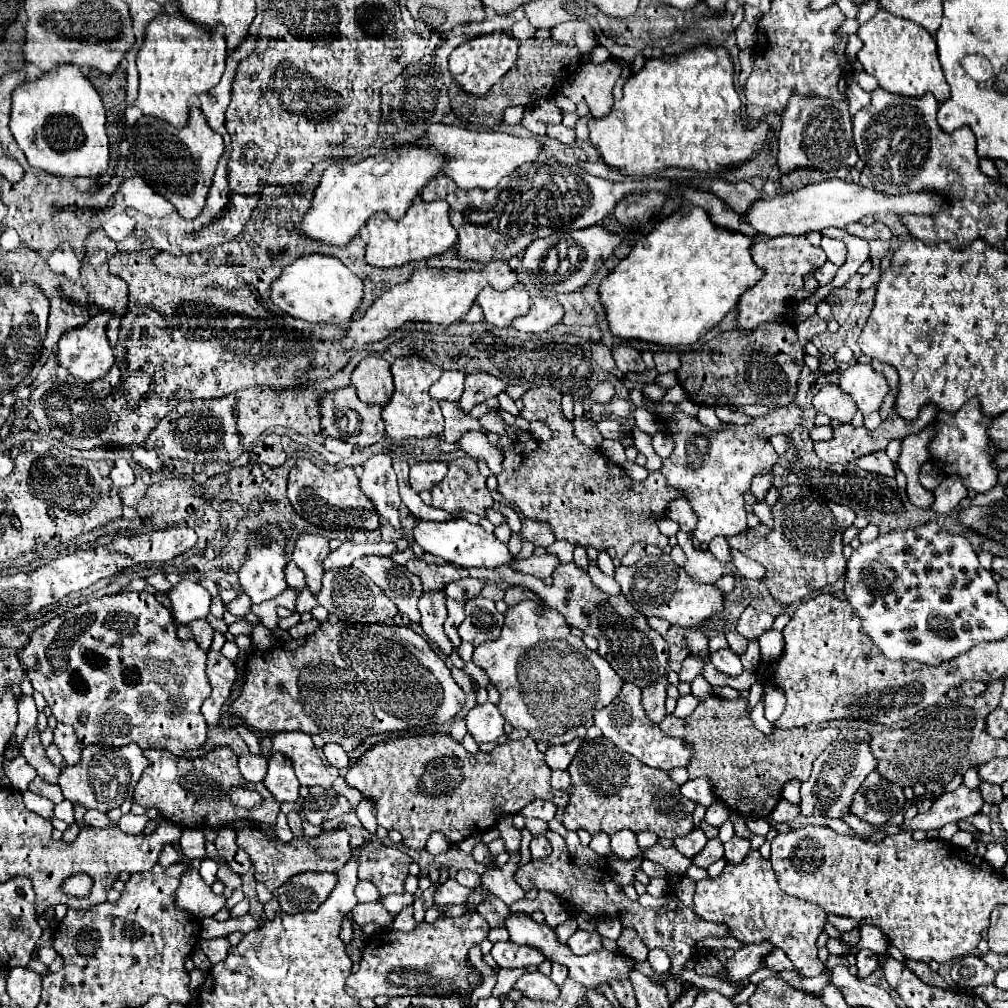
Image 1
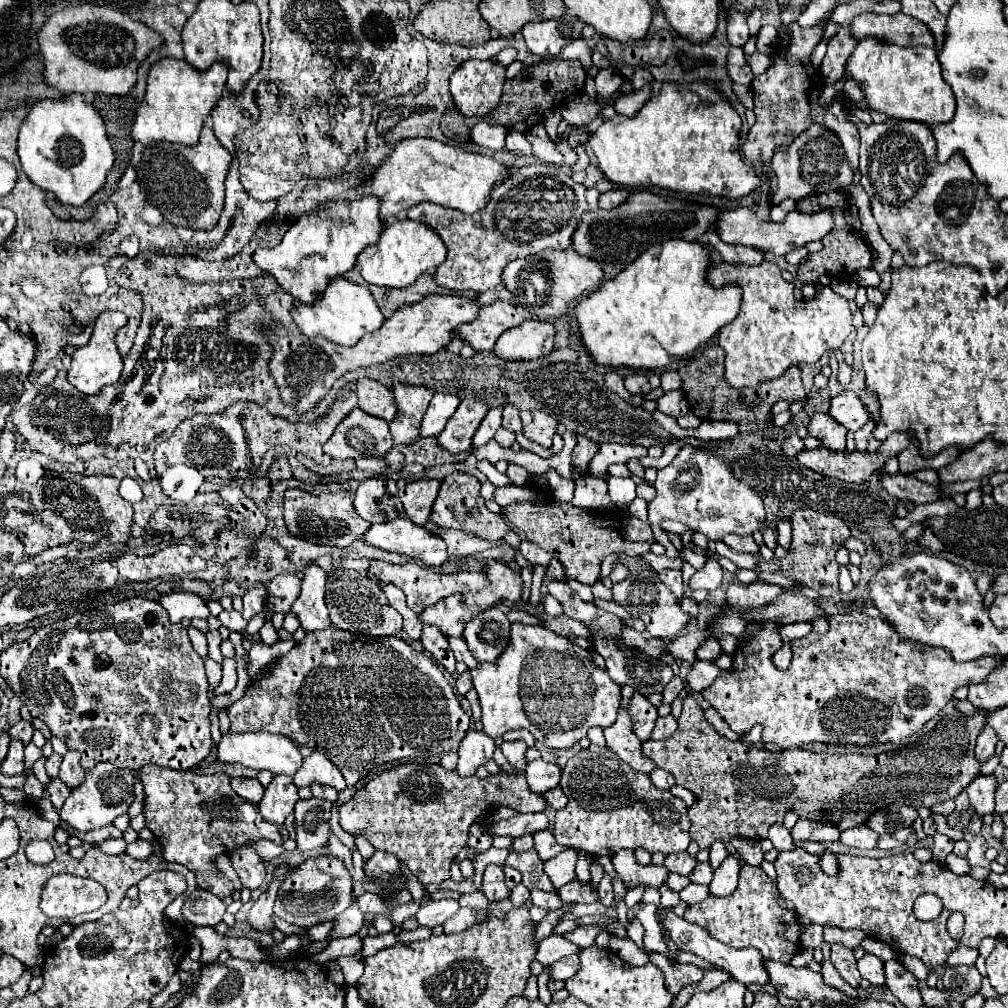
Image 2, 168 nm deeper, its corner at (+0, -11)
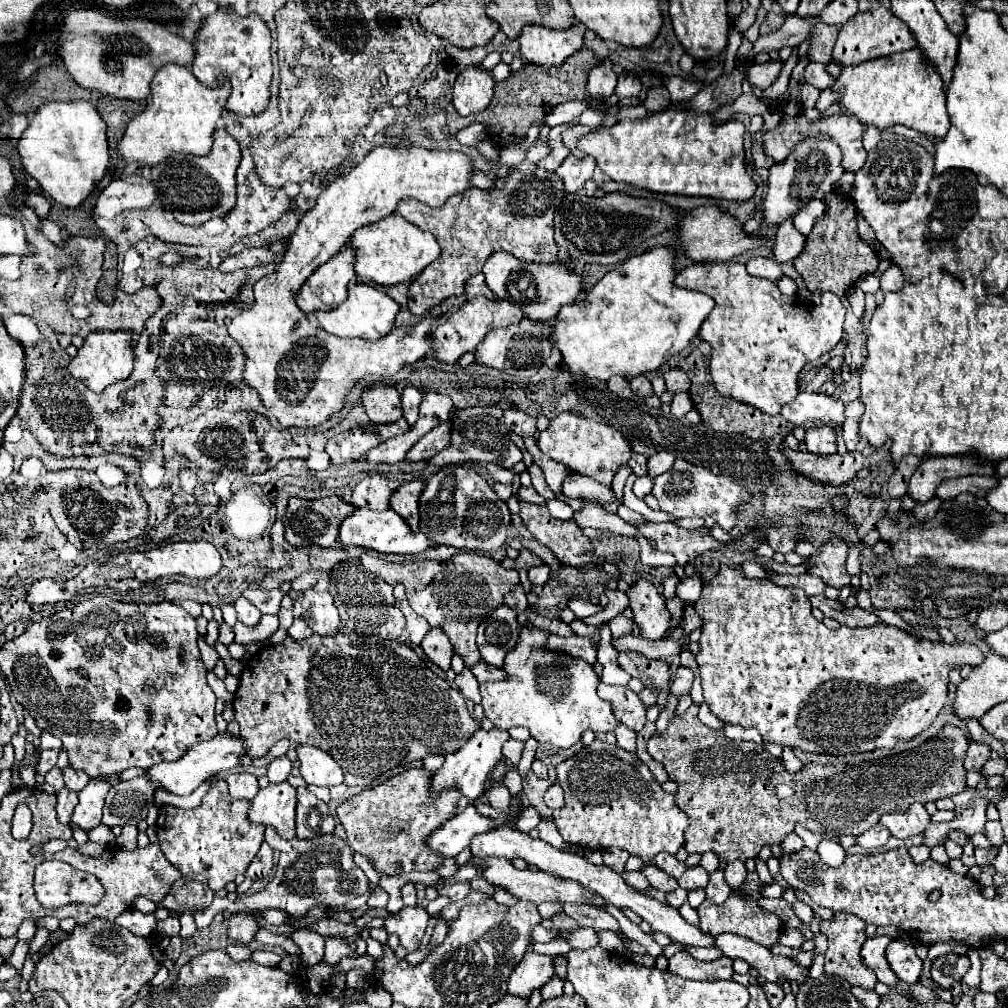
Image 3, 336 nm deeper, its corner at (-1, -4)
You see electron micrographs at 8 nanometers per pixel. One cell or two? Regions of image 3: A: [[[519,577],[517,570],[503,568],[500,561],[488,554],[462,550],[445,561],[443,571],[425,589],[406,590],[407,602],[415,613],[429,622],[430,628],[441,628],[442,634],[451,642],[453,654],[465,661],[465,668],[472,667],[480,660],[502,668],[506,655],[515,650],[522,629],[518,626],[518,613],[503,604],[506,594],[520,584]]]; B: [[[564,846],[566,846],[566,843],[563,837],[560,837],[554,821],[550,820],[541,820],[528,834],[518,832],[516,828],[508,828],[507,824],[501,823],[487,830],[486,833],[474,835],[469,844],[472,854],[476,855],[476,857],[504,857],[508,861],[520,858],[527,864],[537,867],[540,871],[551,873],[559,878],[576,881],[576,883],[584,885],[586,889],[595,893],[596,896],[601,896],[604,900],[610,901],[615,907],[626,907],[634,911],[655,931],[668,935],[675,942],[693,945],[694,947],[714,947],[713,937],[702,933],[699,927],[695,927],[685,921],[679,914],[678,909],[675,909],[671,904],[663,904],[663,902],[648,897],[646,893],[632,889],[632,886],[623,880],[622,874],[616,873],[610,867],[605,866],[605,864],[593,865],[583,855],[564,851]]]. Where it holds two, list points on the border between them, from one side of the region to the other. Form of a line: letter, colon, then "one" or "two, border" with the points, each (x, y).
A: two, border (502, 604), (497, 606), (478, 624), (475, 643), (482, 659)
B: two, border (527, 835), (543, 840), (563, 850)

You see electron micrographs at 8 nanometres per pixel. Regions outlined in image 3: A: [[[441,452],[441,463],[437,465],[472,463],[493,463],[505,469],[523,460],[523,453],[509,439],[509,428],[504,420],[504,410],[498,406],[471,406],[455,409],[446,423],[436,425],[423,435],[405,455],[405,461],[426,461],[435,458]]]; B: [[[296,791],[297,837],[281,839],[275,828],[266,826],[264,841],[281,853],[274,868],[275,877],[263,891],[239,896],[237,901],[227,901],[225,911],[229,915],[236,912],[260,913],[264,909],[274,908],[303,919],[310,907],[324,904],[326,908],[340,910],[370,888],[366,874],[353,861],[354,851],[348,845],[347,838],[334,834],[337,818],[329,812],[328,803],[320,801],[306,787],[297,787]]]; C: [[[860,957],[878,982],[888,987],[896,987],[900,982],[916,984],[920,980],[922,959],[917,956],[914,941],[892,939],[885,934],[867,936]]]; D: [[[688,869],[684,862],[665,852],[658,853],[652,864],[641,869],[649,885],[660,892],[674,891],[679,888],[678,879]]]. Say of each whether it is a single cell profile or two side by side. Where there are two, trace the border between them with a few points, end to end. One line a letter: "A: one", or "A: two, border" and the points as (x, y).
A: two, border (450, 420), (450, 442), (440, 451)
B: two, border (333, 833), (328, 832), (310, 838), (297, 837)
C: two, border (892, 939), (886, 946), (885, 958), (900, 981)
D: two, border (651, 864), (655, 864), (677, 880)

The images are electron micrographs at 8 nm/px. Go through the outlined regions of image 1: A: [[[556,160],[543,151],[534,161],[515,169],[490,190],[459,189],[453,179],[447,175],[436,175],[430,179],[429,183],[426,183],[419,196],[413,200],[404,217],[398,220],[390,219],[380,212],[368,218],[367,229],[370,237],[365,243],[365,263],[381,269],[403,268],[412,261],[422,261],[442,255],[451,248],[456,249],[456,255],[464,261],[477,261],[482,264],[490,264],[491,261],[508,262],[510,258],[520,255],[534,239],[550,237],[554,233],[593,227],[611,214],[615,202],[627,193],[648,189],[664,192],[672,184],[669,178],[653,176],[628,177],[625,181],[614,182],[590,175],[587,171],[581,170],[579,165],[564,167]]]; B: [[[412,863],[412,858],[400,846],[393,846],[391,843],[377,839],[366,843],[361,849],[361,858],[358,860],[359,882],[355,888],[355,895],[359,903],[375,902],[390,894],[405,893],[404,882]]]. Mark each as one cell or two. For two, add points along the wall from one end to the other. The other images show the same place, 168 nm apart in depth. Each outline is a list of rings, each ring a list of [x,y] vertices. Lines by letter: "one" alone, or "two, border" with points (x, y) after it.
A: two, border (417, 197), (425, 201), (442, 199), (446, 202), (449, 221), (457, 233), (453, 247)
B: two, border (359, 880), (369, 880), (377, 888), (381, 896)

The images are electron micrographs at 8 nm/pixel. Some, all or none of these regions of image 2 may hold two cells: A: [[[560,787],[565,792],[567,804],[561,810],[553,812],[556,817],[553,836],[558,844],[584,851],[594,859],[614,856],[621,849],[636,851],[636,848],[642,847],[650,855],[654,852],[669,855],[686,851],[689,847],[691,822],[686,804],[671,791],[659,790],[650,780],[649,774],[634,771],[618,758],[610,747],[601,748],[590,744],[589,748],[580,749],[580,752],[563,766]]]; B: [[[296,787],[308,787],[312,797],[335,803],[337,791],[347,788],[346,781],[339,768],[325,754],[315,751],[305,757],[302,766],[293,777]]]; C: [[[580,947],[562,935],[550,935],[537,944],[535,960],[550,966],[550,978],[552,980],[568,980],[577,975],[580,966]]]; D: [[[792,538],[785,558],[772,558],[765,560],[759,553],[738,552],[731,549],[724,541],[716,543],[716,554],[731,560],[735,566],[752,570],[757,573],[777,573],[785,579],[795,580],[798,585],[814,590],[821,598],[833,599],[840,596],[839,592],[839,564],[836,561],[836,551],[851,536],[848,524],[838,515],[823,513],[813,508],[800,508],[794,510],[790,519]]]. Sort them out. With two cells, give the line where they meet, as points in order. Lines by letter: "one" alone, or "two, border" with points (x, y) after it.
A: one
B: two, border (308, 785), (311, 782), (324, 783), (330, 785), (336, 791)
C: two, border (579, 951), (566, 955), (549, 965)
D: one

